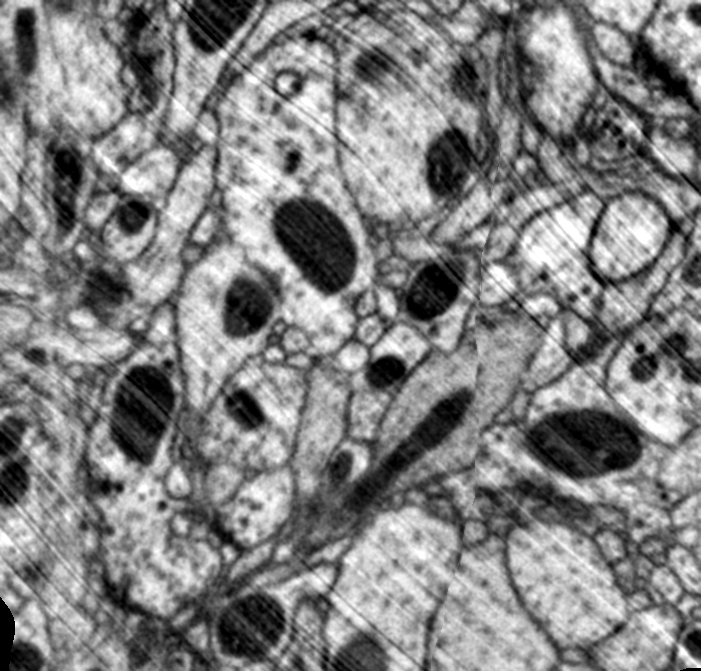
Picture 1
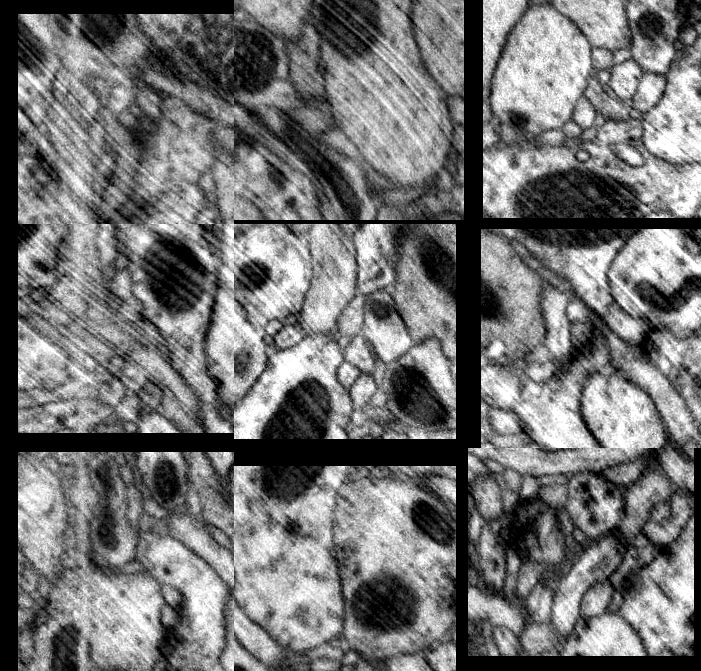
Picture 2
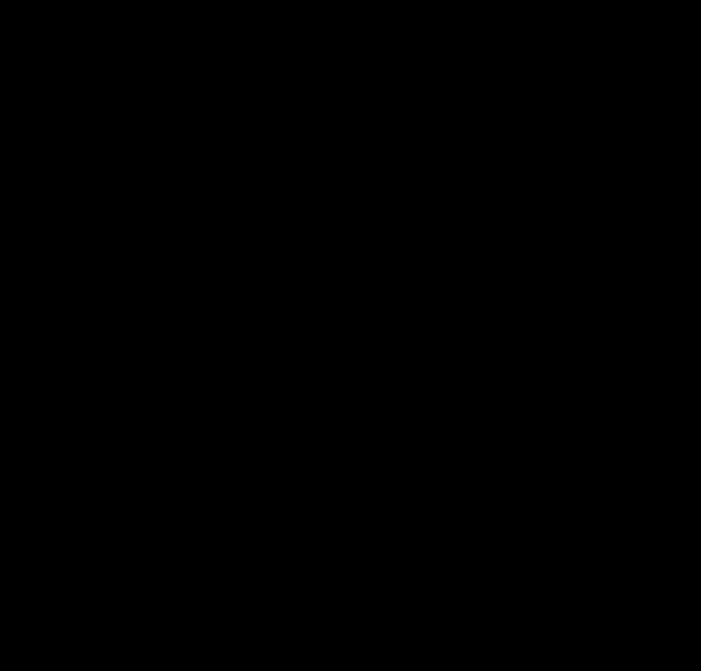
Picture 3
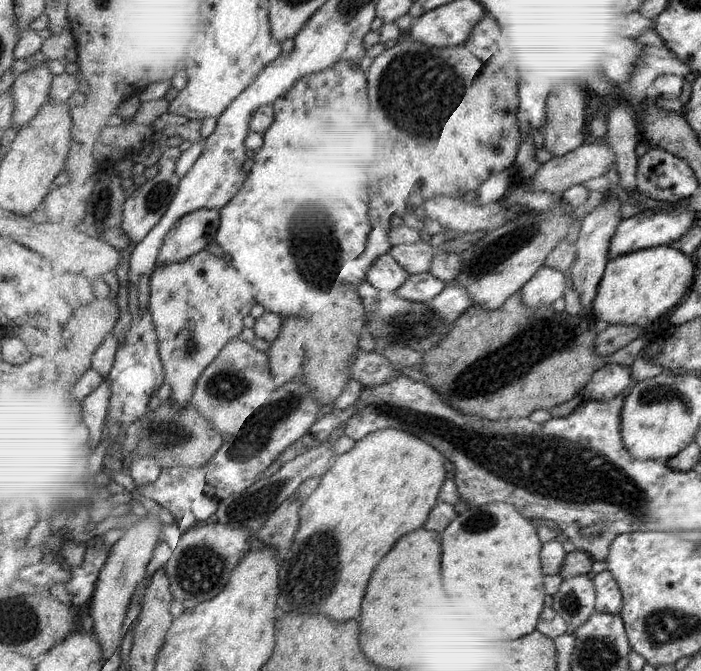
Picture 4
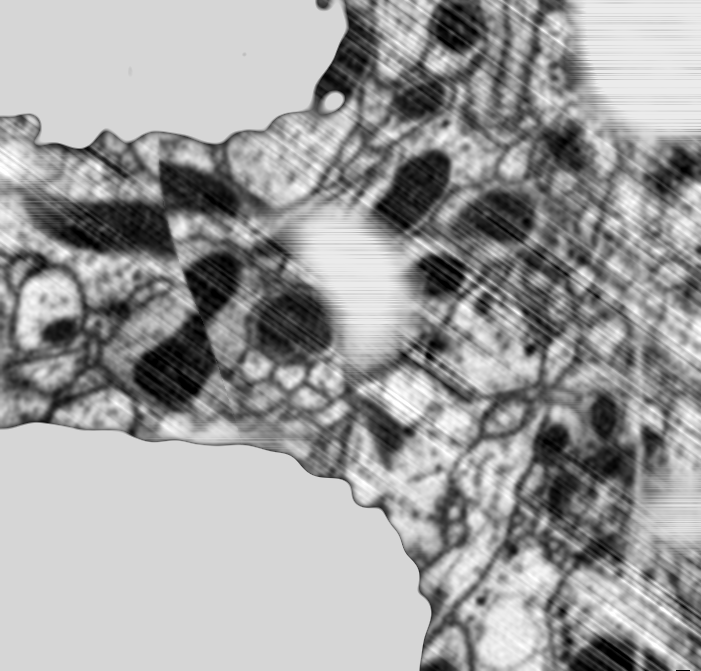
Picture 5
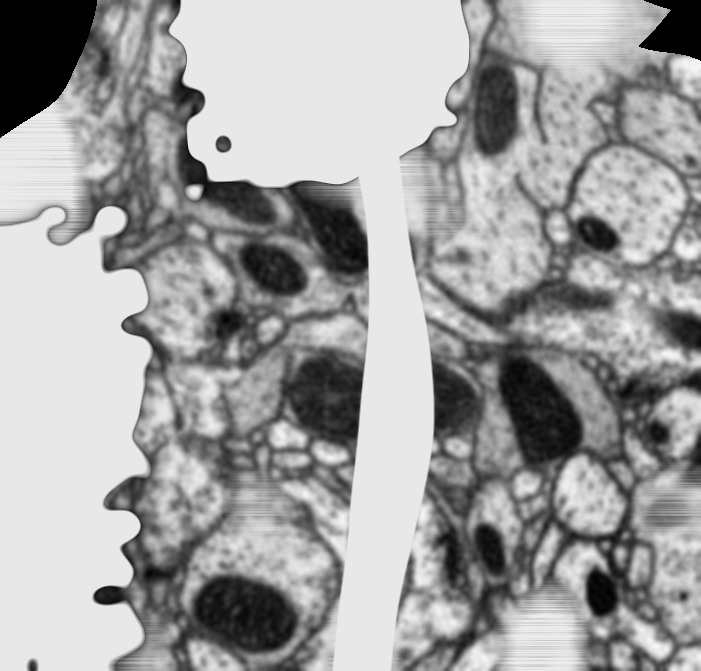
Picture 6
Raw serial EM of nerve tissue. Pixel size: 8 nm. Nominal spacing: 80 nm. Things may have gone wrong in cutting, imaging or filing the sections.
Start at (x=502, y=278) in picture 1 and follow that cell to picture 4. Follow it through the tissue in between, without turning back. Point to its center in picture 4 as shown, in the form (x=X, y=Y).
(x=544, y=287)

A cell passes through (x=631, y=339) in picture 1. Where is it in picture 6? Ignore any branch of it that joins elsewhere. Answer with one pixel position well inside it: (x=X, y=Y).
(x=676, y=424)

